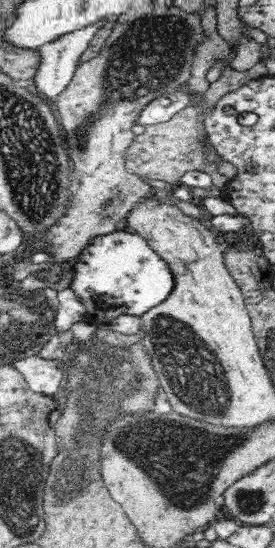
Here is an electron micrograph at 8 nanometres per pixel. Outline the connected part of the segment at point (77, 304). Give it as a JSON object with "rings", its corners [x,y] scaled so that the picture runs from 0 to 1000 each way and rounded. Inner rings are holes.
{"rings":[[[247,522],[233,529],[207,535],[215,557],[204,564],[196,597],[204,606],[247,604],[262,597],[262,589],[302,586],[320,573],[320,560],[298,555],[298,544],[284,533],[262,529],[262,522]]]}

